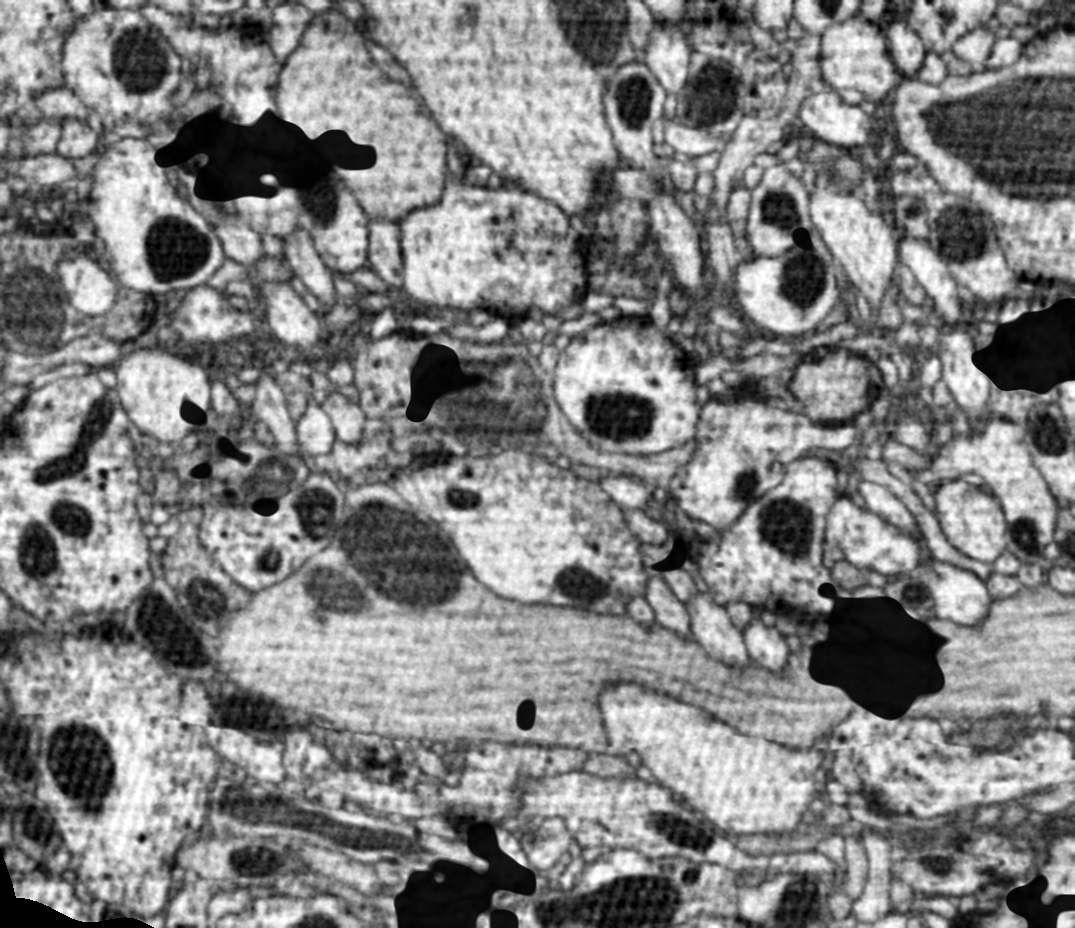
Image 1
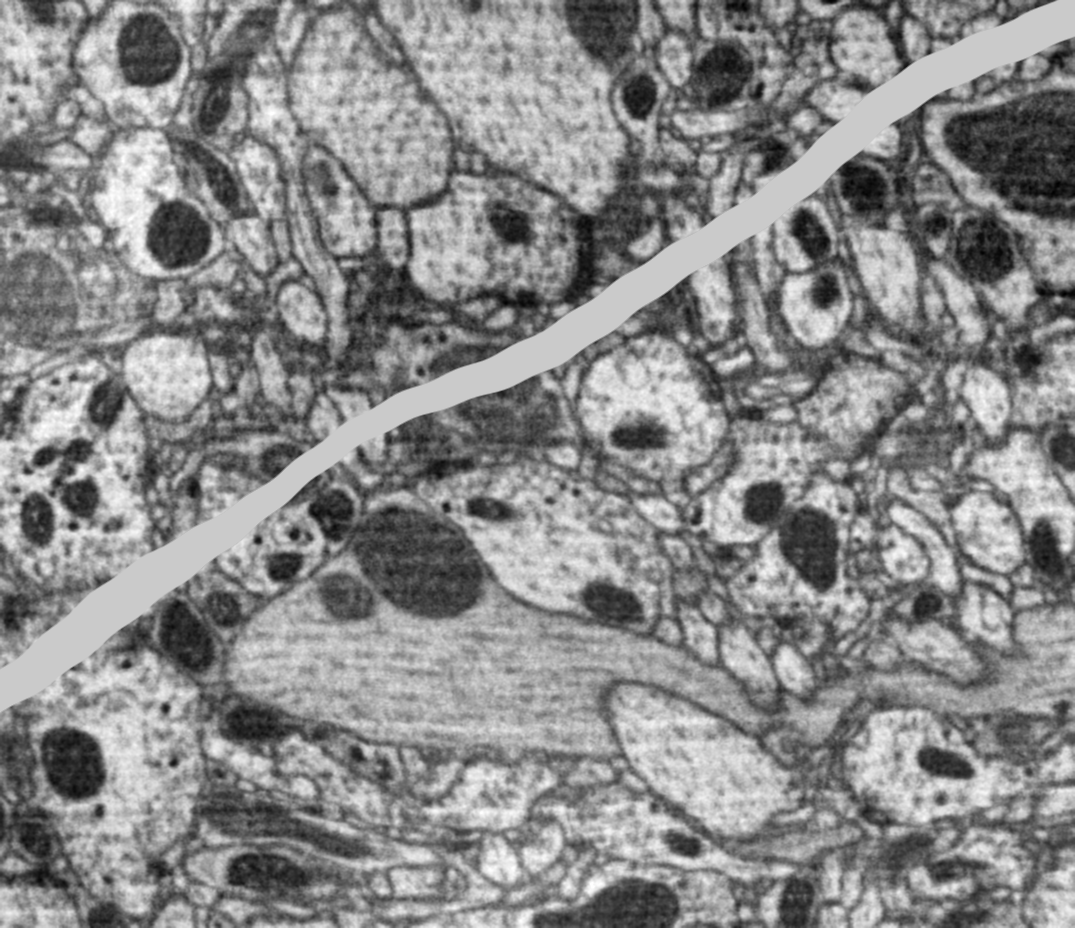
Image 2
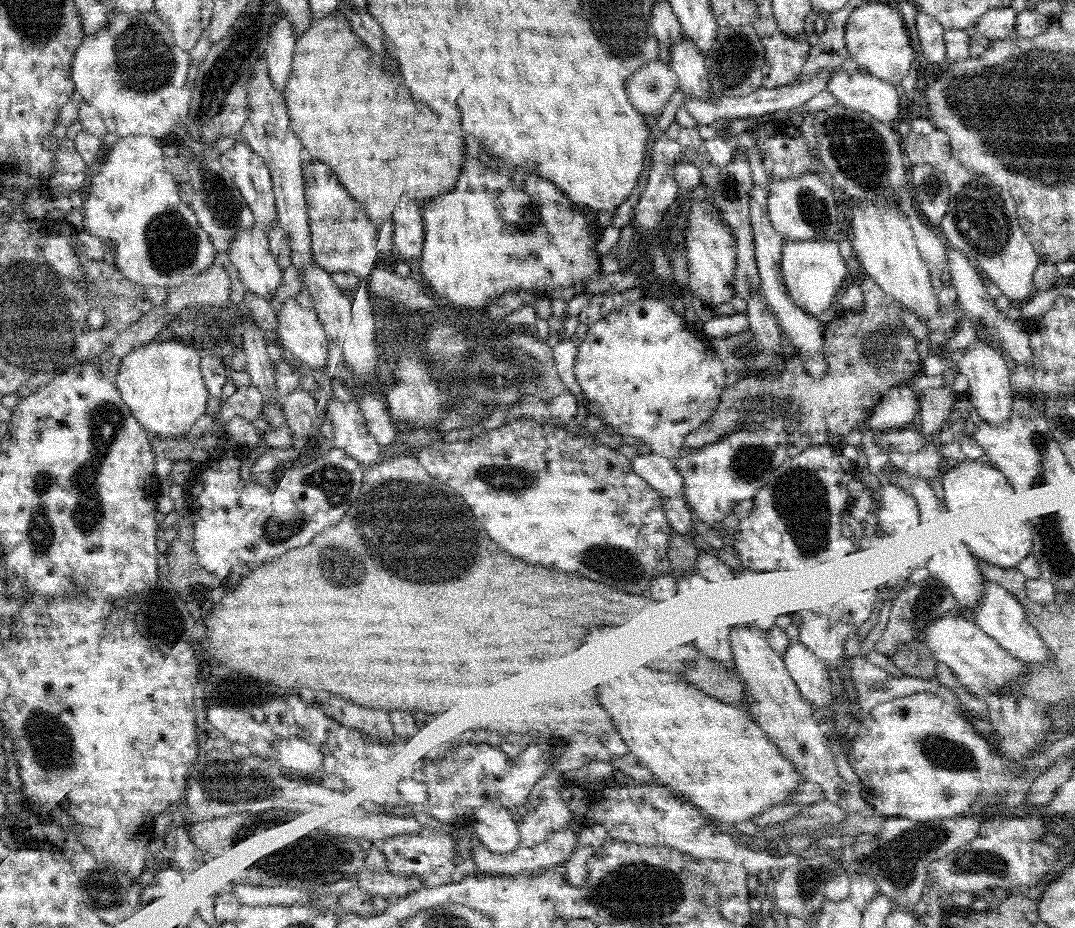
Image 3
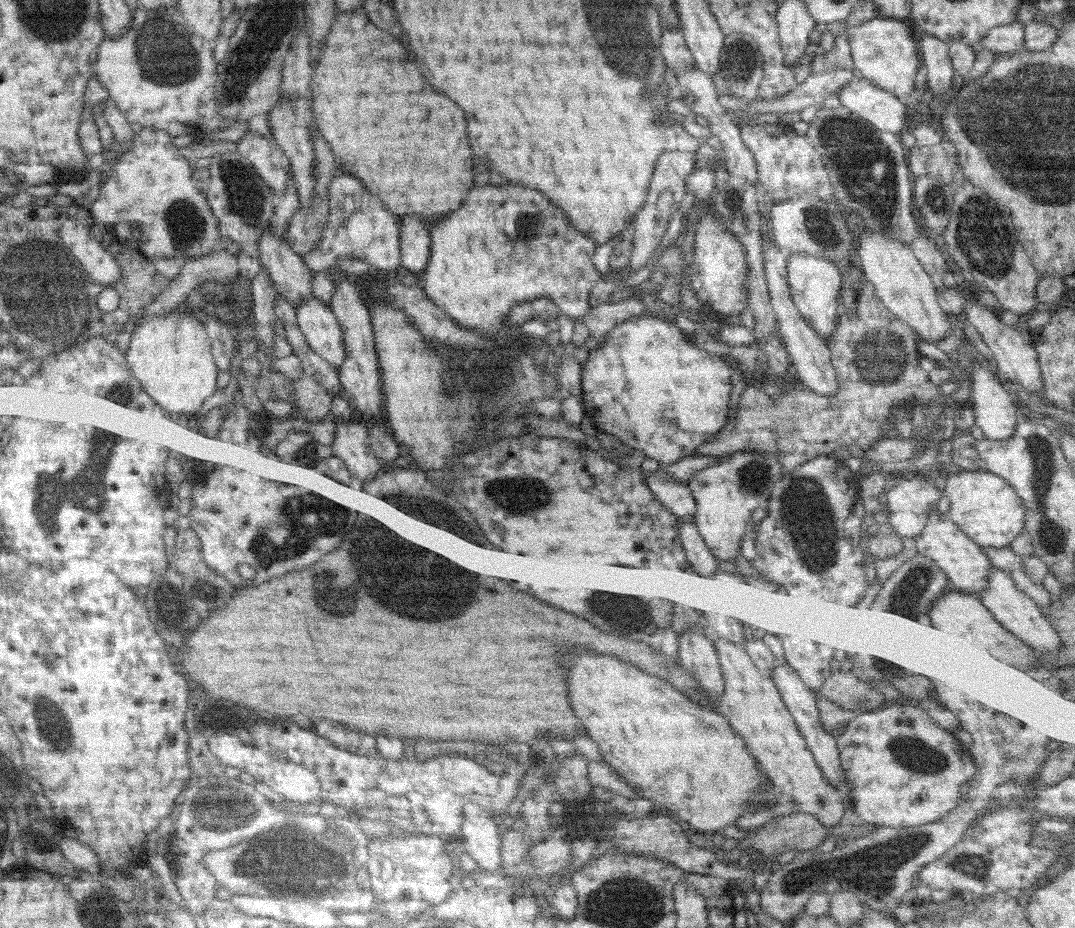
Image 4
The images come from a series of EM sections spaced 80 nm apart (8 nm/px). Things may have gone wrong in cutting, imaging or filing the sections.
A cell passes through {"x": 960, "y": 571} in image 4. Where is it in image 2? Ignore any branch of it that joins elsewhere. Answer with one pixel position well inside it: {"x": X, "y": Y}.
{"x": 944, "y": 574}

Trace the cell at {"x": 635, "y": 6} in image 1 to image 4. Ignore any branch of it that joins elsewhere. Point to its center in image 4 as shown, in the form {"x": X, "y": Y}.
{"x": 678, "y": 57}

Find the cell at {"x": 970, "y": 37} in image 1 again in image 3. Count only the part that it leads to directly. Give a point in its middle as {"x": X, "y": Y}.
{"x": 1000, "y": 23}

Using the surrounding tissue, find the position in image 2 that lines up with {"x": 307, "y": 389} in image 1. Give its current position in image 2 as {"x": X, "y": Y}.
{"x": 311, "y": 378}

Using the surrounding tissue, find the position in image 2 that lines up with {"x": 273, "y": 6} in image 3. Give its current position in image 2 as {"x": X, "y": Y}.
{"x": 282, "y": 1}

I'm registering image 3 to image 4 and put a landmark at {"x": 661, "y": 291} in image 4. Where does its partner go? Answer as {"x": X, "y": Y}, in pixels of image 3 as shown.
{"x": 658, "y": 284}

